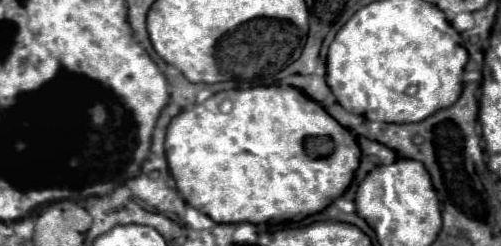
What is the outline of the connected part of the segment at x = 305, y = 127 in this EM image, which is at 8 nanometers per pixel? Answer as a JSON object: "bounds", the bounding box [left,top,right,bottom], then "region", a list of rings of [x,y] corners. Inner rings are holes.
{"bounds":[166,86,360,224],"region":[[[282,86],[220,92],[192,110],[182,110],[168,126],[166,156],[184,200],[222,224],[286,222],[322,212],[332,200],[344,194],[360,164],[360,148],[354,136],[304,92]],[[222,102],[232,104],[230,112],[222,112]]]}

